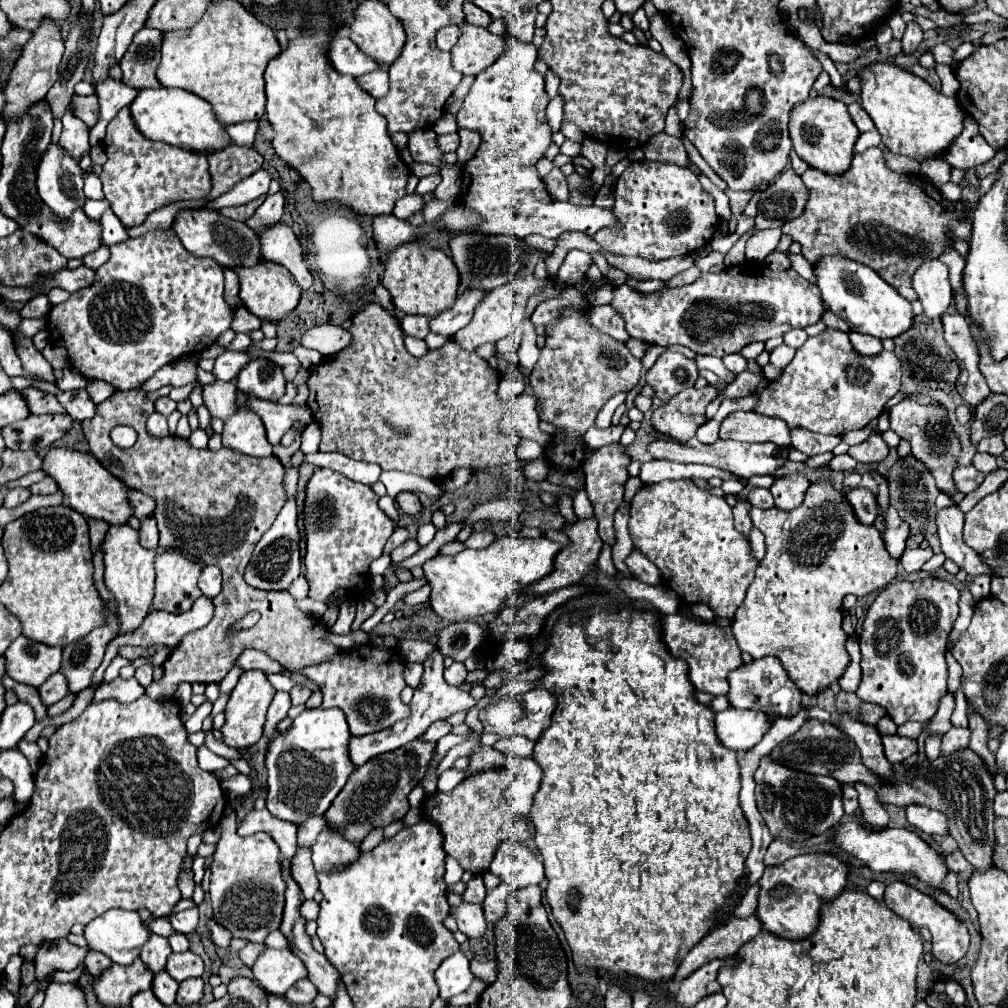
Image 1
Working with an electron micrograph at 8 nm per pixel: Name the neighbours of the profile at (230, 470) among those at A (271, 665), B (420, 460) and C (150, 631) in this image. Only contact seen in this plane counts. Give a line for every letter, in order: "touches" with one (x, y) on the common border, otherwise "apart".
A: touches (265, 654)
B: apart
C: touches (201, 627)

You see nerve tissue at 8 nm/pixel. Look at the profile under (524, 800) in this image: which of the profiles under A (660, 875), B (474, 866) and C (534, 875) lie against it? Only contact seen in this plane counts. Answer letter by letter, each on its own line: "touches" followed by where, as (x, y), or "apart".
A: touches (540, 784)
B: touches (510, 805)
C: apart

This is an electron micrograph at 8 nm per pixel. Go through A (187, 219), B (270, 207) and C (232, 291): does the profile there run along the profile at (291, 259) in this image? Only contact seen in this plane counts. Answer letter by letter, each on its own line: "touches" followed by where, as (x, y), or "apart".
A: touches (260, 246)
B: touches (268, 226)
C: apart

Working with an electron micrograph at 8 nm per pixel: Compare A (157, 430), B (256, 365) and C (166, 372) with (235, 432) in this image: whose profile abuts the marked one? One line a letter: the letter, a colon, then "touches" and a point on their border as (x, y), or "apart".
A: apart
B: touches (244, 391)
C: apart

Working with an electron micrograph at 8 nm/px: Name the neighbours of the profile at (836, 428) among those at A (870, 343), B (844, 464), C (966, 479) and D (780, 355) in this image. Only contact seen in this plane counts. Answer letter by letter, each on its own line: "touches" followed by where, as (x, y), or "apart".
A: touches (858, 352)
B: apart
C: apart
D: touches (790, 362)

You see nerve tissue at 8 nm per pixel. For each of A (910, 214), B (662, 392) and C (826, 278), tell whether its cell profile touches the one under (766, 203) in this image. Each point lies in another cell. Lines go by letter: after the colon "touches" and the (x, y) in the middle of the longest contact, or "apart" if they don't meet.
A: touches (804, 204)
B: apart
C: apart

